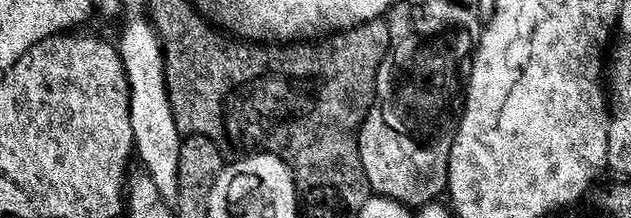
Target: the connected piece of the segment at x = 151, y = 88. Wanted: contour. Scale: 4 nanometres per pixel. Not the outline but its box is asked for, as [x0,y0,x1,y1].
[118,16,182,202]

